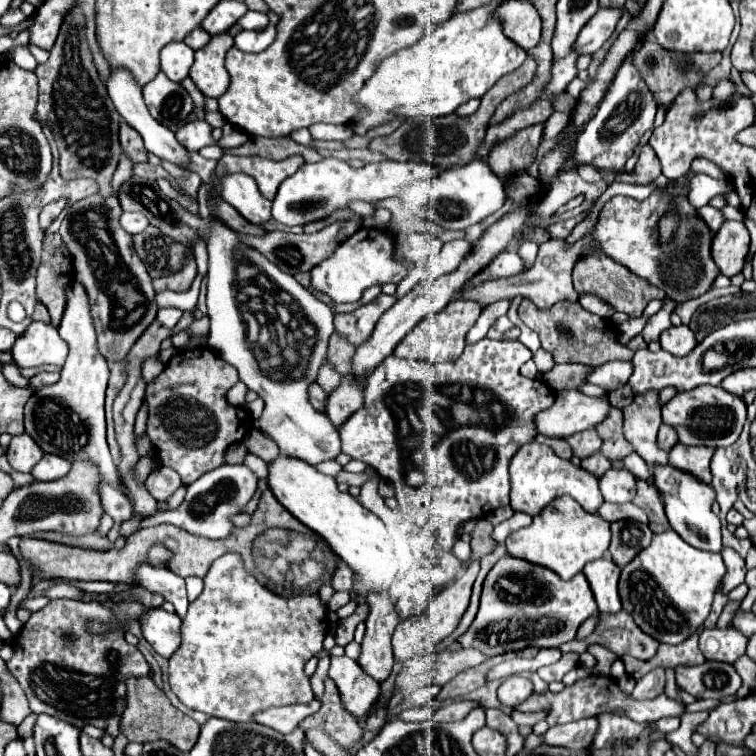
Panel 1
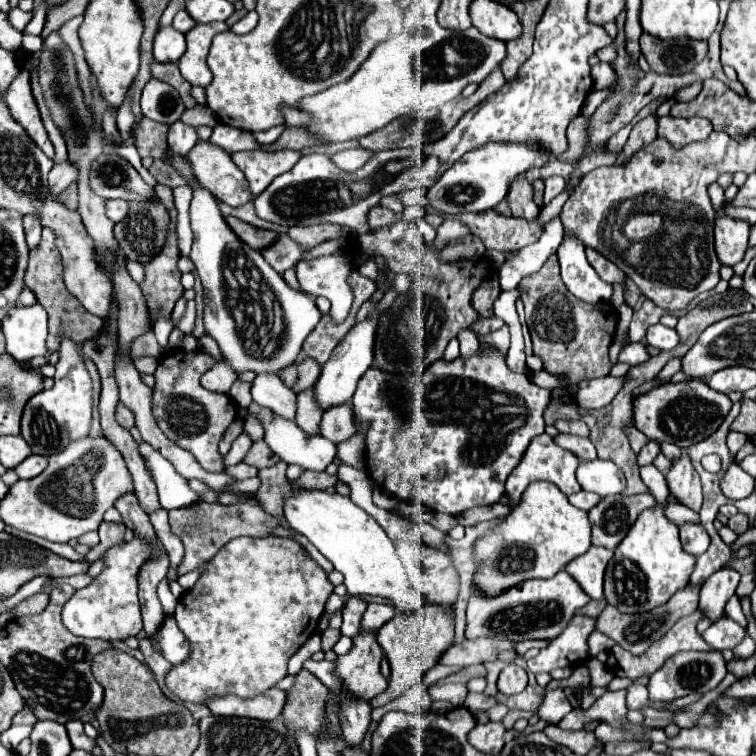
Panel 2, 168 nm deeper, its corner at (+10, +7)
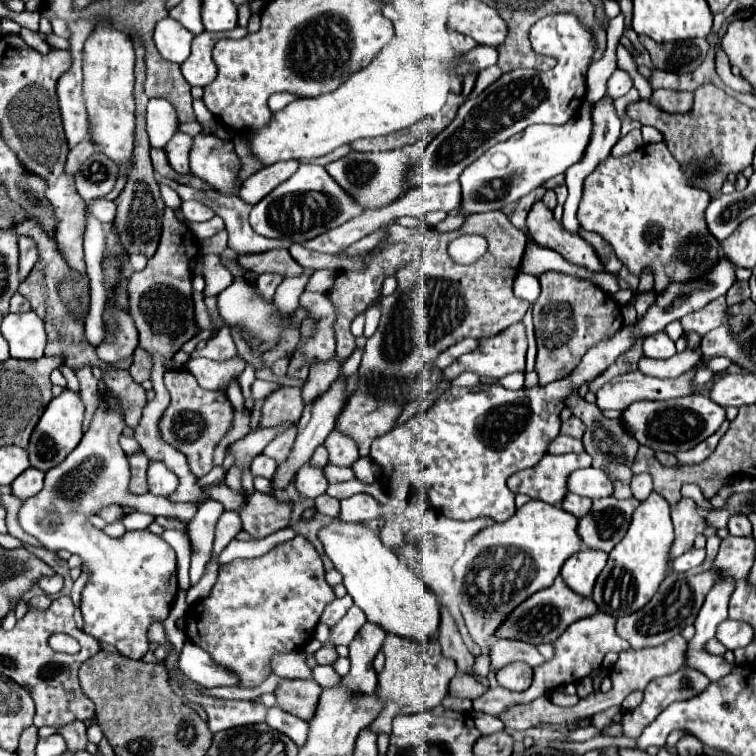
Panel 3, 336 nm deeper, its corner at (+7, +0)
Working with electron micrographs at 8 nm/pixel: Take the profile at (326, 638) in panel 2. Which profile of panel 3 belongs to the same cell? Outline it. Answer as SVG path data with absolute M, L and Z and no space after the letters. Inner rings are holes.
M325 645L325 647L321 647L321 649L315 653L315 659L317 659L319 665L333 665L333 661L335 661L337 657L339 657L339 655L337 655L337 651L335 651L333 645Z

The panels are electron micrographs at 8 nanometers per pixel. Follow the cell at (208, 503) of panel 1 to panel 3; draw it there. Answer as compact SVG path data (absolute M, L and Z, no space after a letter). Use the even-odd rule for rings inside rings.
M259 455L253 459L251 463L251 475L253 477L265 477L269 479L271 475L275 475L275 469L277 469L277 463L265 455Z

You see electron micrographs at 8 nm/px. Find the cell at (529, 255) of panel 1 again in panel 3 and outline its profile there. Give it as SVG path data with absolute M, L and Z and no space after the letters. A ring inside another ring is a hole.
M465 371L461 373L451 385L459 385L459 387L473 387L479 383L479 375L477 373L471 373L471 371Z

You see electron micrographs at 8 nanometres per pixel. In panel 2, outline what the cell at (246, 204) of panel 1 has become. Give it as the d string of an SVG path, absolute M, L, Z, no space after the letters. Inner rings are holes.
M198 142L186 158L192 166L196 180L220 202L242 206L252 200L252 192L244 174L234 164L230 152L226 152L224 148L212 142Z

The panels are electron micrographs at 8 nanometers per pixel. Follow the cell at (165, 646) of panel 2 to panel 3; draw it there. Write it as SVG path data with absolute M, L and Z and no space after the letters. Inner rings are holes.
M185 641L183 649L181 649L179 667L189 679L193 679L195 683L209 687L209 689L217 687L217 685L229 685L229 687L237 685L235 675L217 667L211 661L211 657L201 647L195 647L191 641Z

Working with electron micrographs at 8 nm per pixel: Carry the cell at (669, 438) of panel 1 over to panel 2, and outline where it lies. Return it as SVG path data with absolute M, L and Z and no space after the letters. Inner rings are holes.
M650 440L638 454L638 466L644 466L644 464L652 464L654 458L660 454L660 444Z

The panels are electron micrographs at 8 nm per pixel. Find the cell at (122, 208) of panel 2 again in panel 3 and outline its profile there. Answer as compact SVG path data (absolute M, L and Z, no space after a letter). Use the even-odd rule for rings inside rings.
M97 199L93 203L93 215L105 223L105 225L111 225L115 221L115 215L117 215L117 207L111 199Z

